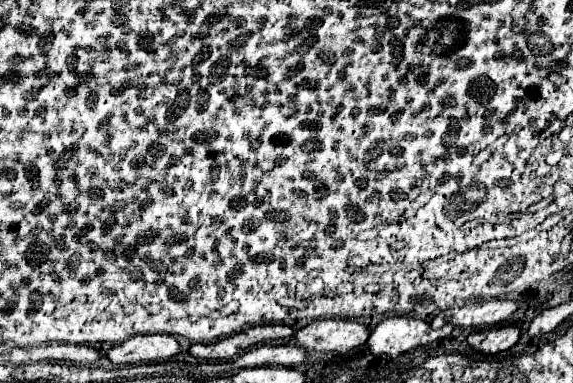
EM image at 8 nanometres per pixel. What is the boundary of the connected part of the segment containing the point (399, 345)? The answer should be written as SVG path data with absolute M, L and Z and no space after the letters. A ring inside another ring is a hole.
M391 316L377 324L367 340L371 354L395 358L411 348L435 342L439 338L449 336L453 330L451 324L445 324L439 330L433 330L427 322L411 316Z

